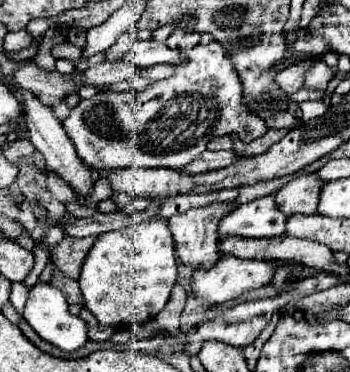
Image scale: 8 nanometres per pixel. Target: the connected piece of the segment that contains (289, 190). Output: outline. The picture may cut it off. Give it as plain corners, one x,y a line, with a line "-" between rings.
317,174
297,176
295,180
285,184
277,192
277,198
275,198
277,206
287,216
293,216
293,214
315,214
323,184
325,184
325,180
317,178

